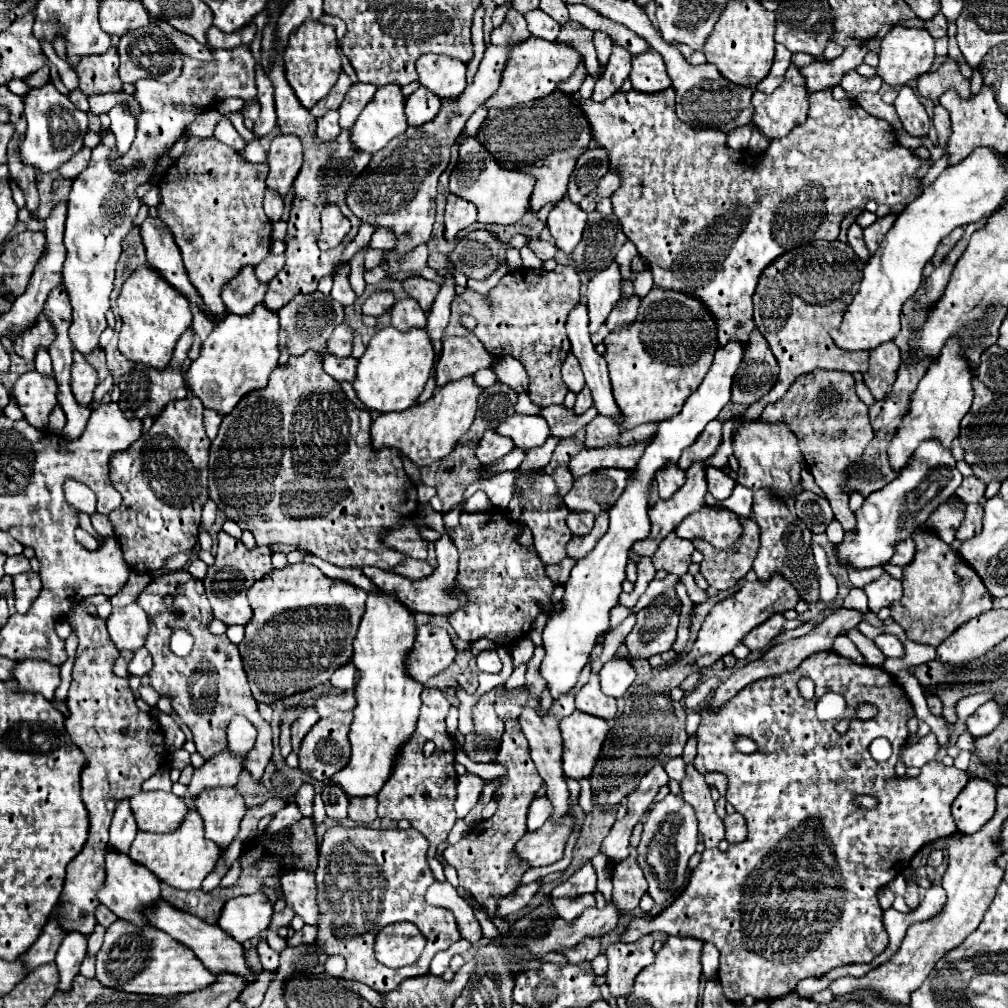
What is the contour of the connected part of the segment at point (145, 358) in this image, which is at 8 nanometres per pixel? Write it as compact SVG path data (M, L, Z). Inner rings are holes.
M142 266L134 270L122 284L122 292L118 296L118 310L122 316L118 344L120 352L130 362L142 362L154 368L168 366L180 334L192 322L190 302L186 300L186 296L180 294L172 284L168 284L156 270Z

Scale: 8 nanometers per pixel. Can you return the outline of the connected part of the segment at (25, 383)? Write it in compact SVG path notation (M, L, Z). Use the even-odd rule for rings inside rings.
M30 370L16 380L14 392L16 402L24 418L44 430L48 426L48 416L58 404L58 382L54 376L44 376L38 370Z

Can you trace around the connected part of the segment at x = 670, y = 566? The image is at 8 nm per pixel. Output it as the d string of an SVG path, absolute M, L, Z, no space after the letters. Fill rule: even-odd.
M668 534L652 556L652 564L658 570L666 570L670 574L682 576L688 572L690 554L694 552L694 544L688 540L680 540L678 536Z

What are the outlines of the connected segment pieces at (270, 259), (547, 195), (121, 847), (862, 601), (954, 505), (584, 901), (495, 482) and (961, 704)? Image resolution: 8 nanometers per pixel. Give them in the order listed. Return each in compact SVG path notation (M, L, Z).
M270 254L270 256L266 256L266 258L254 268L254 272L256 272L256 278L258 278L262 284L268 284L268 282L282 270L282 266L284 266L284 256L274 256L274 254Z
M554 90L540 100L532 100L528 104L516 108L500 108L488 110L488 118L478 130L478 138L496 156L504 166L516 168L516 164L532 166L524 168L536 178L534 194L530 200L530 210L536 212L548 202L560 202L566 196L566 186L576 166L580 154L588 150L592 140L592 128L578 104L576 94L564 94L562 90Z
M120 800L114 810L112 826L110 826L110 842L108 846L118 850L118 852L128 852L134 836L138 832L138 826L134 822L132 810L130 810L130 800Z
M852 588L850 590L850 594L844 598L844 604L842 606L846 606L846 608L854 608L854 610L868 610L868 600L866 600L866 594L864 594L864 590L860 590L860 588Z
M956 496L954 502L944 502L932 516L924 522L924 526L932 528L946 544L952 544L956 540L956 530L960 528L964 520L964 508L966 504Z
M584 894L584 896L576 896L576 898L556 898L552 900L554 910L562 910L562 918L566 922L572 922L576 916L580 916L580 912L588 906L594 906L594 894Z
M502 472L494 478L480 478L467 487L463 494L463 500L470 498L477 490L484 490L492 502L492 506L500 512L506 512L506 506L514 494L514 482L516 474Z
M994 692L974 694L961 699L956 705L956 713L958 720L965 722L966 719L972 715L982 704L992 700L994 698Z

